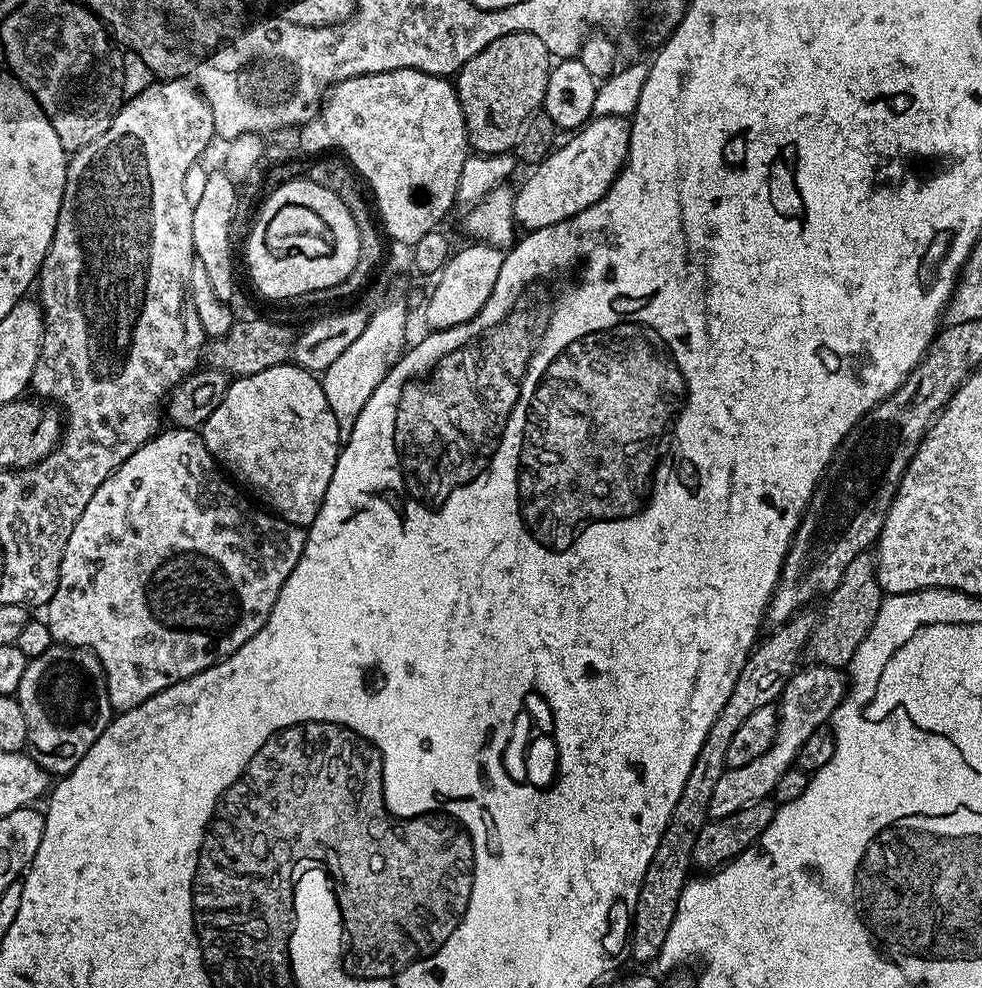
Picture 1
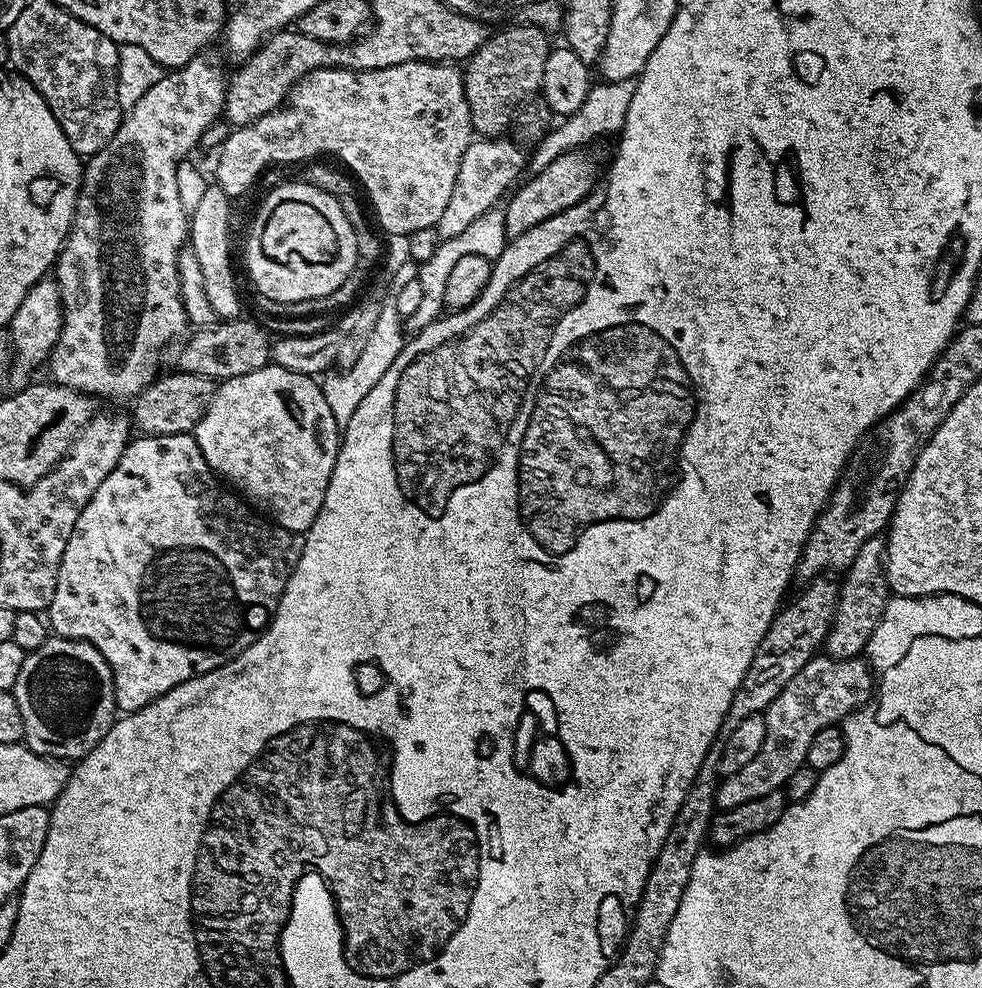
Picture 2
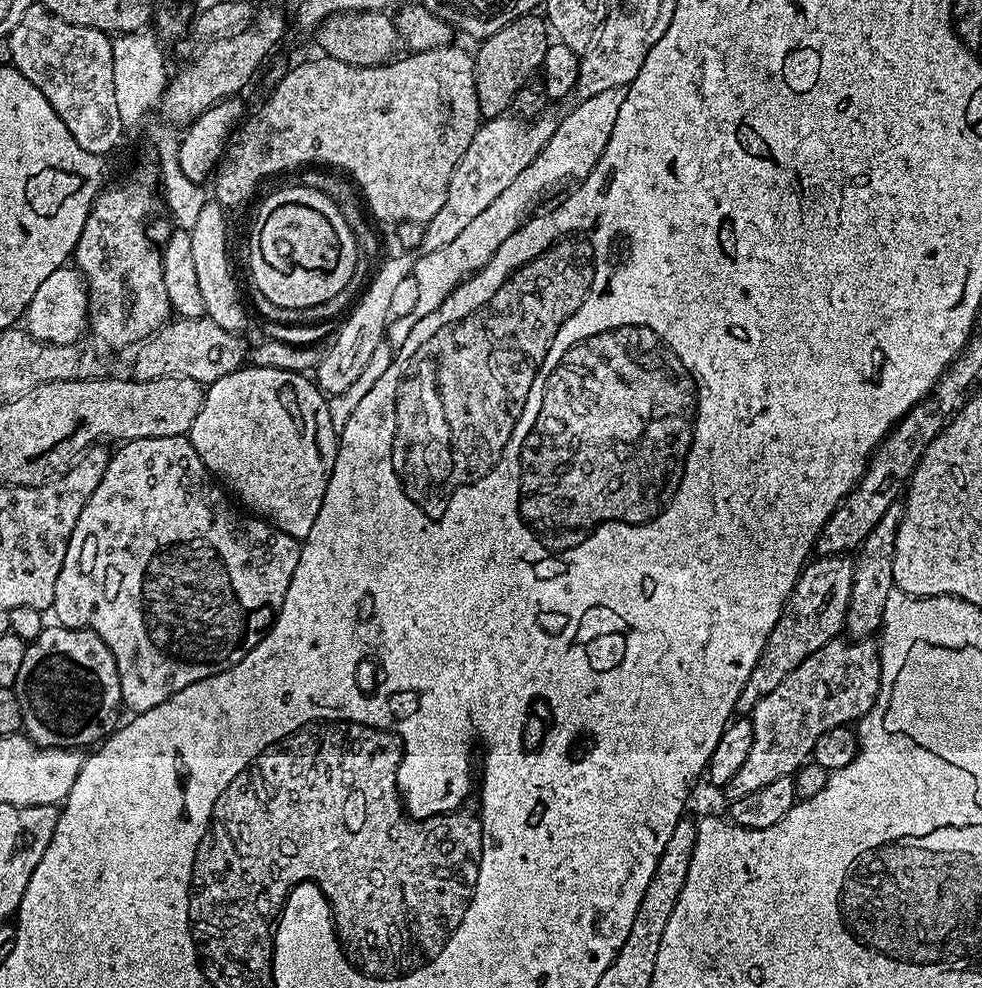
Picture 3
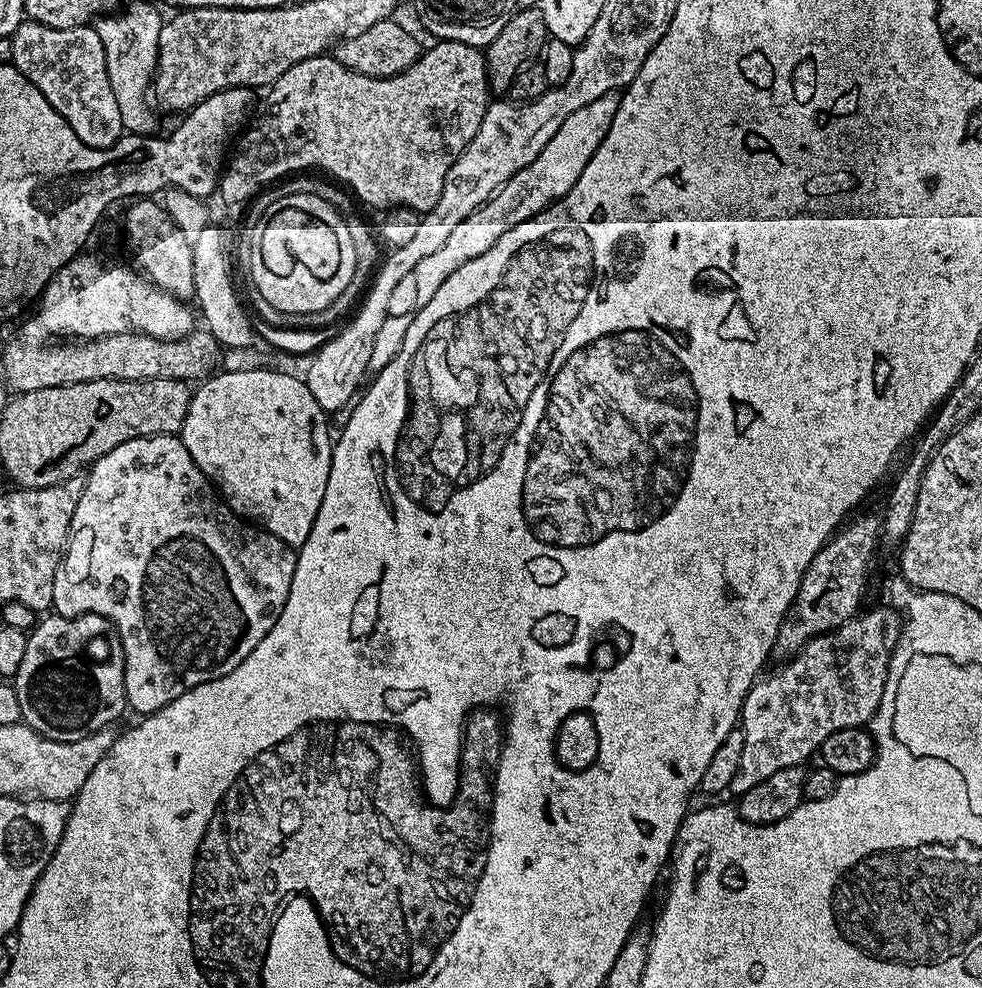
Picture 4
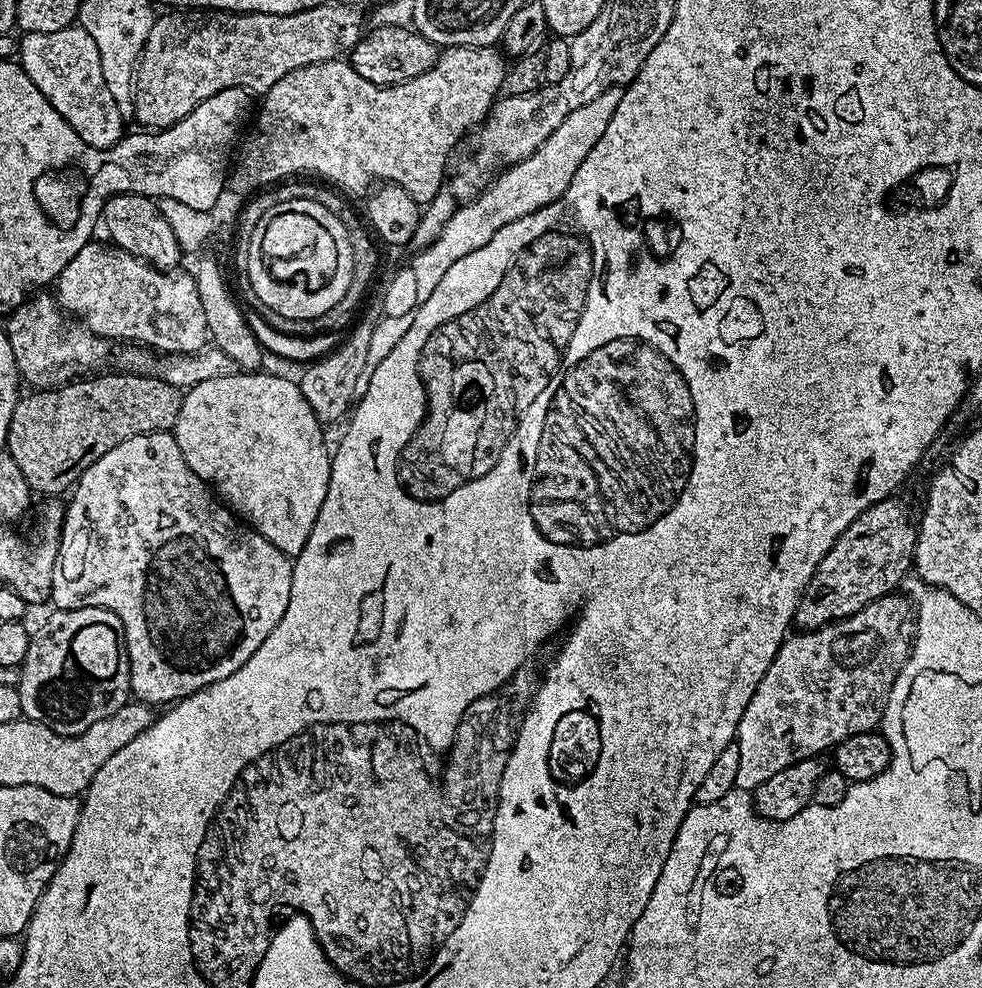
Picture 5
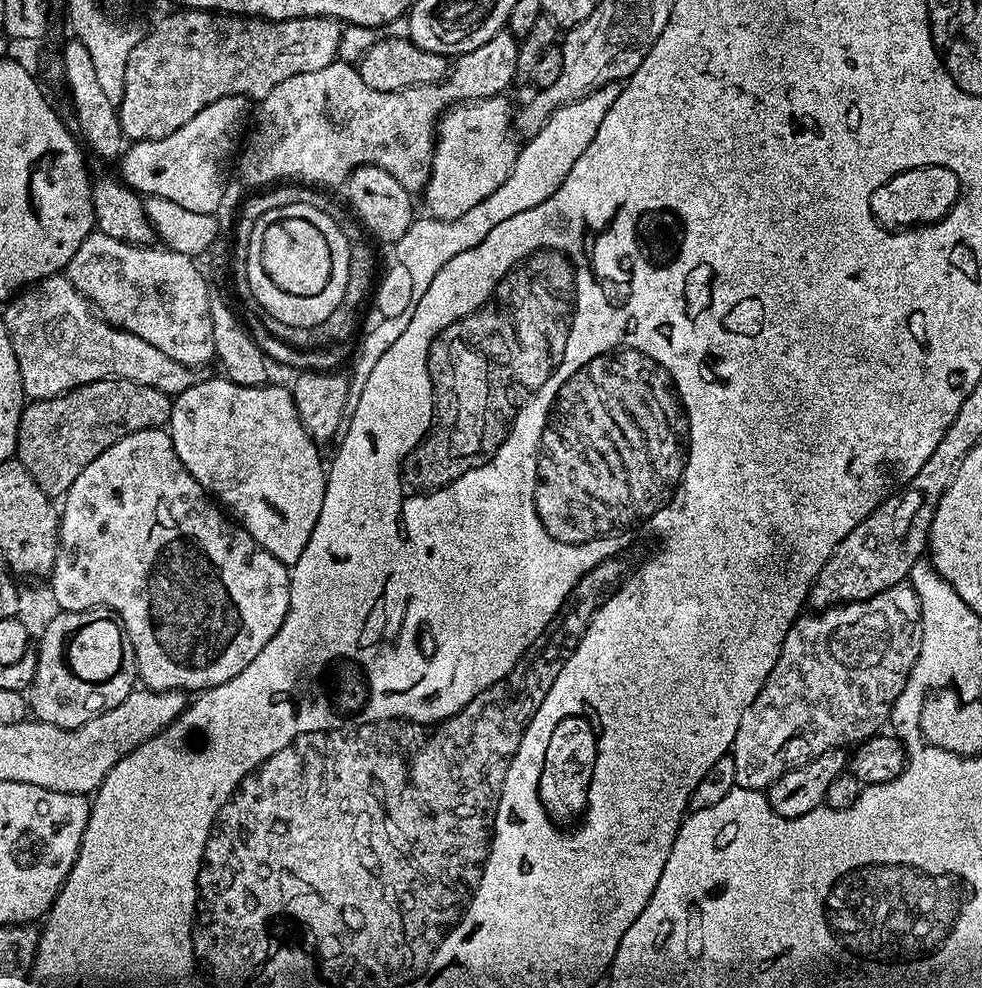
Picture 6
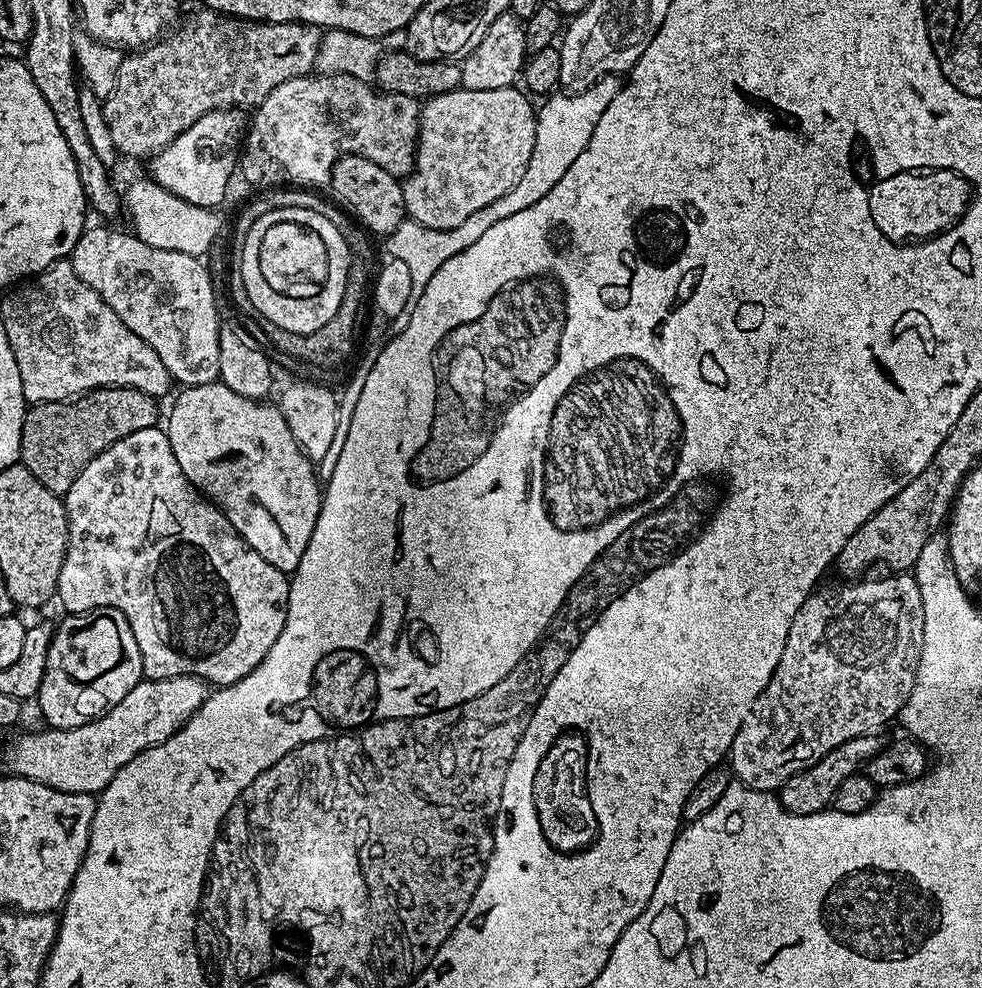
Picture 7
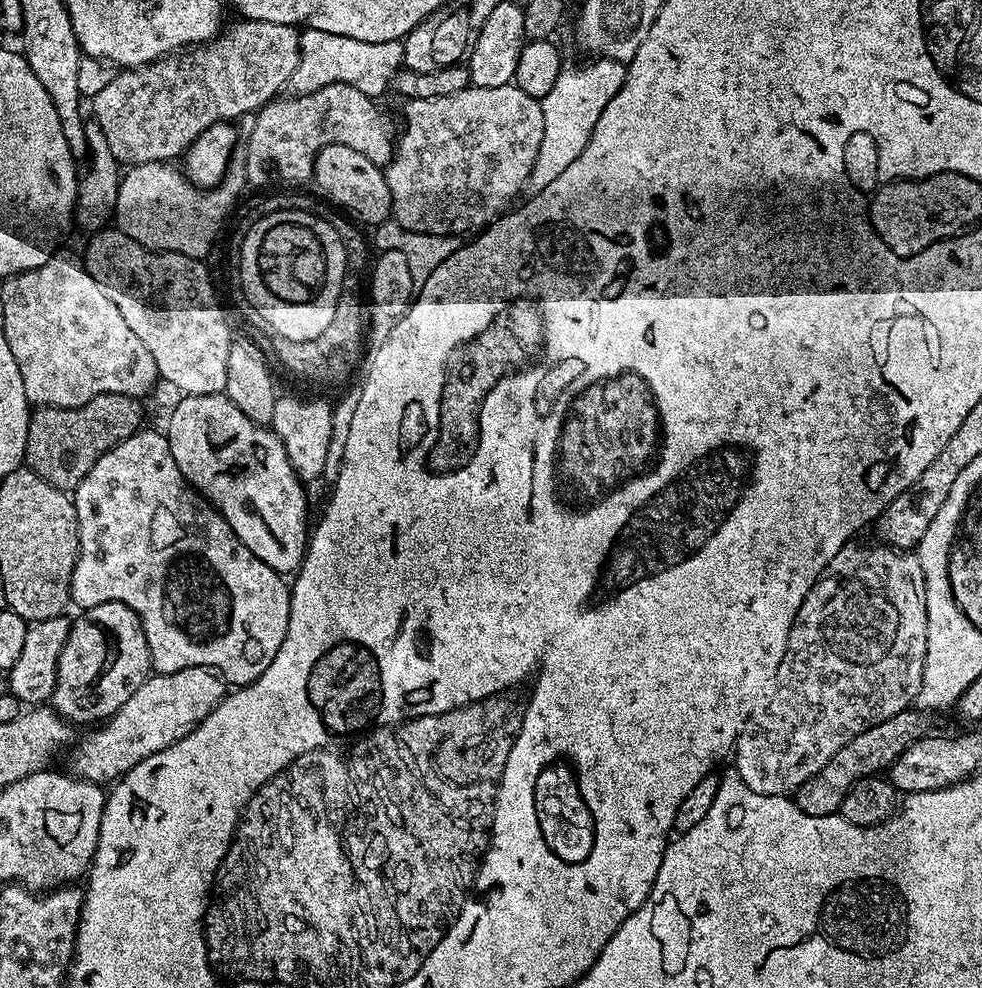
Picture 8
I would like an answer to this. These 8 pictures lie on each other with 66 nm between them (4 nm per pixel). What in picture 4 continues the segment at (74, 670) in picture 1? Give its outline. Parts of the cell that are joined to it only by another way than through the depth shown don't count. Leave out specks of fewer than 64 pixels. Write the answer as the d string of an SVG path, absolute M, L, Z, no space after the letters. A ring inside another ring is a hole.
M94 614L45 615L28 632L26 655L22 657L22 666L18 666L14 683L18 690L18 703L22 705L23 723L54 742L78 742L78 738L86 738L115 725L115 720L126 712L124 651L120 645L120 635L110 621Z

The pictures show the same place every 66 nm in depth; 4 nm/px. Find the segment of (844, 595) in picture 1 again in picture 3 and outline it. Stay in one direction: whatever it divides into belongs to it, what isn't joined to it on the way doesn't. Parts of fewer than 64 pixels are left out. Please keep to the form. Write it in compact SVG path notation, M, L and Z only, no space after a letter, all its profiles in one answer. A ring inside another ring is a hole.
M897 502L882 514L882 522L866 534L852 565L852 585L850 586L850 602L846 610L844 626L847 635L854 640L867 640L879 633L886 614L886 598L894 591L894 542L898 538L898 526L904 521L904 505Z

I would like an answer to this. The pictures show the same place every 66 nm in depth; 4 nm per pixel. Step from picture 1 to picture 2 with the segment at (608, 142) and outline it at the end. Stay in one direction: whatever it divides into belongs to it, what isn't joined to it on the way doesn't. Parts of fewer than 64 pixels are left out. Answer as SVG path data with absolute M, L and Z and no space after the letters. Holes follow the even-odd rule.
M577 150L574 152L566 152L560 155L546 167L546 169L535 173L526 184L521 183L516 189L516 194L507 201L508 206L504 208L504 230L505 237L507 239L516 239L530 230L533 226L537 225L538 222L545 221L546 218L552 217L554 214L561 213L562 210L569 209L570 206L577 205L578 202L582 201L589 195L592 189L595 188L596 181L598 178L598 172L596 176L595 164L584 155L583 151Z

